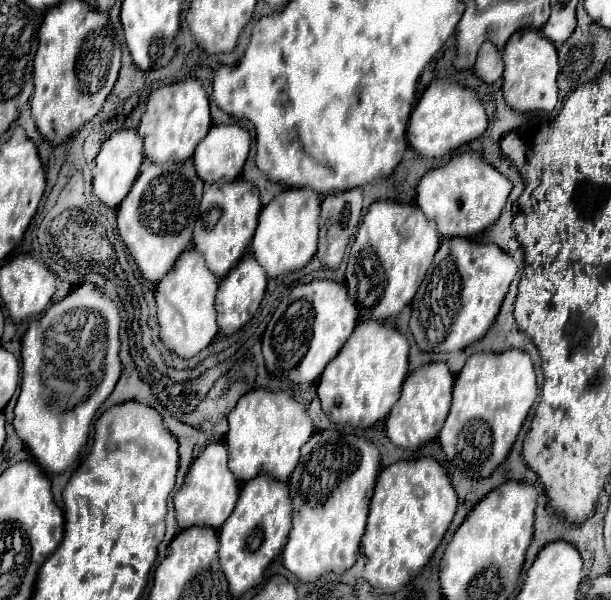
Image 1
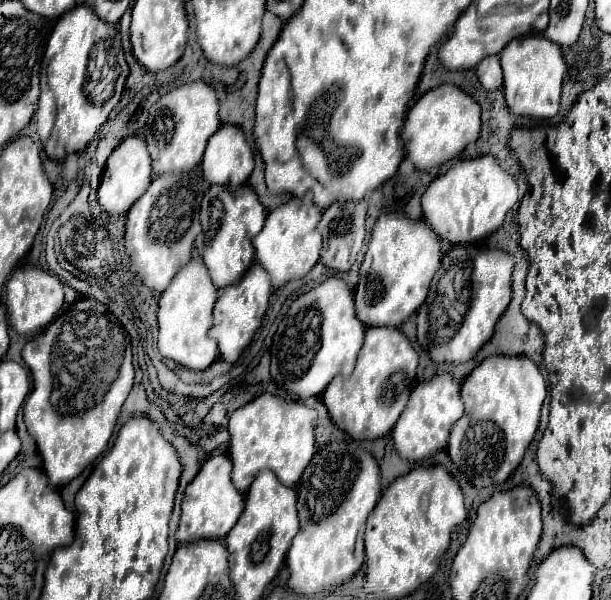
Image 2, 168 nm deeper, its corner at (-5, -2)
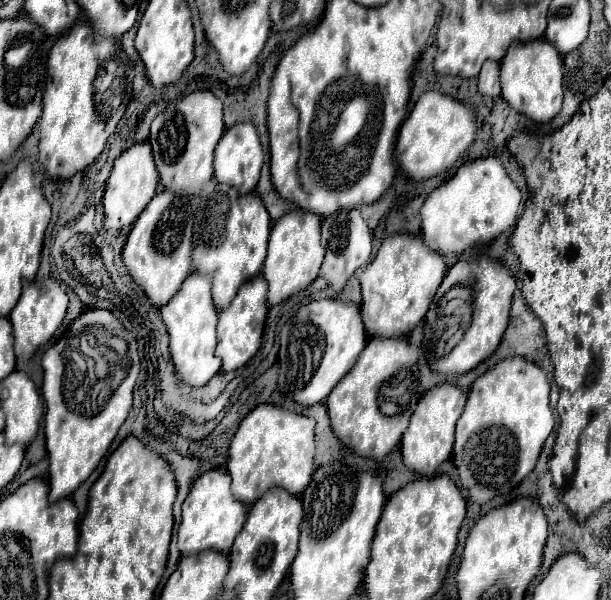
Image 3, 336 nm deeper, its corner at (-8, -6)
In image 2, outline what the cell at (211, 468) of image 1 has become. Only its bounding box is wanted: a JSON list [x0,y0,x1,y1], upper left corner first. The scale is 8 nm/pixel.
[175,454,245,544]

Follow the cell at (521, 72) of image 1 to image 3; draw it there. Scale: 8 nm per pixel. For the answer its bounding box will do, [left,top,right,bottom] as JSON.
[500,40,562,122]

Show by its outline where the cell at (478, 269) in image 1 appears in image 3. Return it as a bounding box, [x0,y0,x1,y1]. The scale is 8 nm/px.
[424,252,516,374]

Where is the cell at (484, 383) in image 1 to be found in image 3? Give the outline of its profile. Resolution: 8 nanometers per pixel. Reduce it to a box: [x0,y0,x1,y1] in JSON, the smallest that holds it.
[452,358,554,504]

